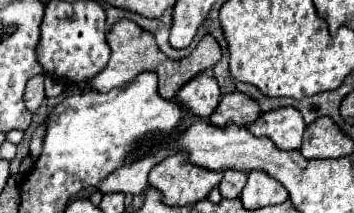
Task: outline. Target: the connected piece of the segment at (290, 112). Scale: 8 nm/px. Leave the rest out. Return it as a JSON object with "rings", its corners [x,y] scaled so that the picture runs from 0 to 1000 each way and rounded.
{"rings":[[[791,502],[740,531],[695,606],[723,643],[763,643],[791,700],[847,700],[864,587],[842,512]]]}

